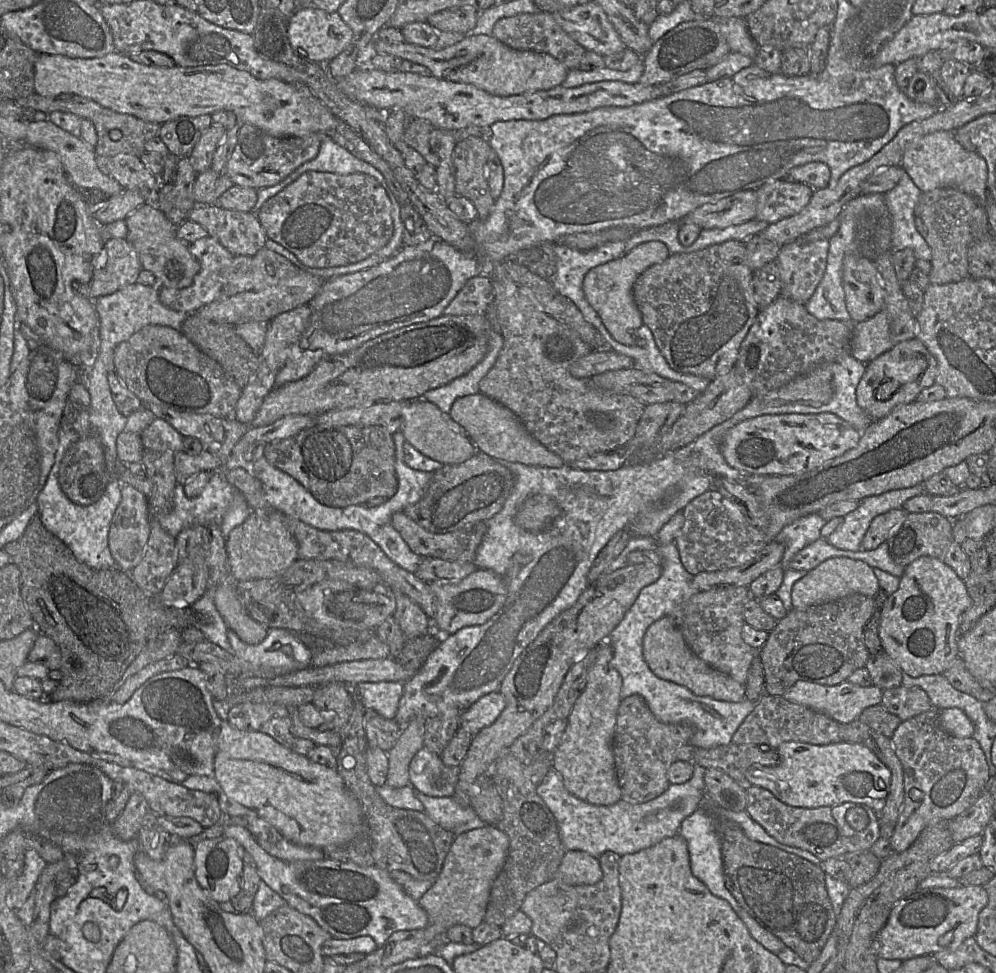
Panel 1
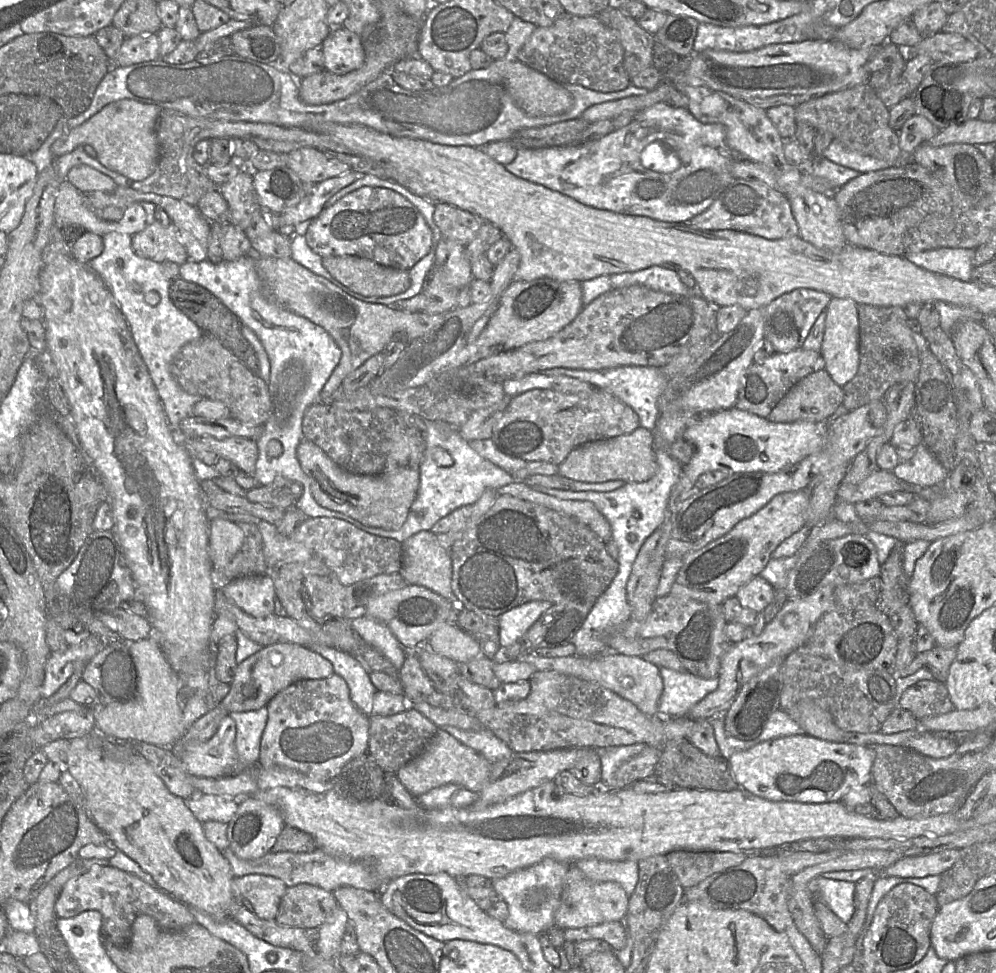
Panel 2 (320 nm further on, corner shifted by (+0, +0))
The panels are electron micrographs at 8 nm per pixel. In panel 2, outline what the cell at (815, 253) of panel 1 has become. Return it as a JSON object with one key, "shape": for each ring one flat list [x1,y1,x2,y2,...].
{"shape":[[796,289,773,300,764,311,765,334,776,353,787,353,802,347,818,316,828,307,832,297,812,289]]}

